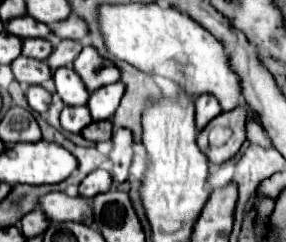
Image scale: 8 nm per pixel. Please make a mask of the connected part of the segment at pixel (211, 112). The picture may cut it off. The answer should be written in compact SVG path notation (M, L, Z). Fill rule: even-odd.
M198 95L196 97L196 127L202 131L208 121L212 121L216 115L222 113L222 107L218 105L218 99L212 95Z

